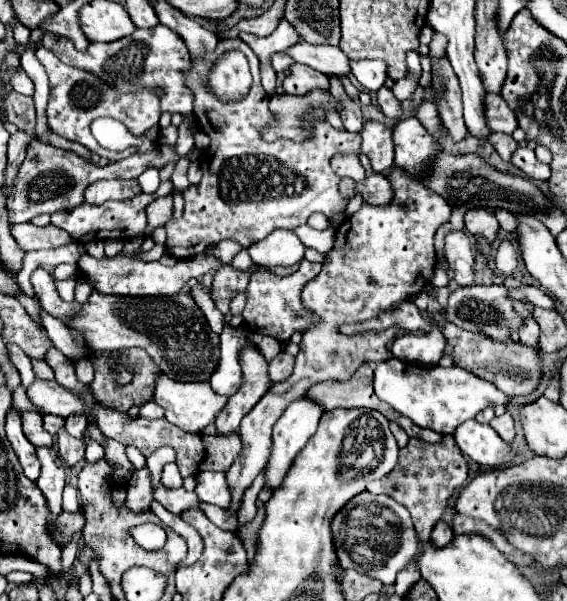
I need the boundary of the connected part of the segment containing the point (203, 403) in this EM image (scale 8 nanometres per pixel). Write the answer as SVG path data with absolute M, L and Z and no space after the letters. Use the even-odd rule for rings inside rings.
M164 372L156 376L154 402L164 408L164 416L172 424L184 426L186 430L196 430L194 426L200 426L198 416L202 416L202 426L206 428L220 408L224 408L226 400L224 396L216 396L208 382L176 382ZM184 416L192 416L188 426Z

